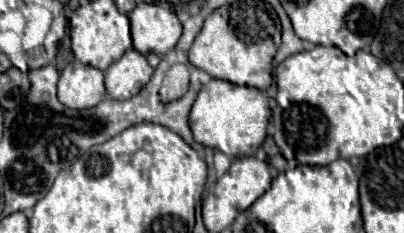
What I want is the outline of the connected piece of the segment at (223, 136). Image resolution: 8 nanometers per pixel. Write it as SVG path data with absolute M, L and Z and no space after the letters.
M215 78L199 90L197 100L189 114L193 138L199 144L217 148L227 156L255 154L255 150L263 144L267 136L267 120L269 120L269 100L265 92Z

